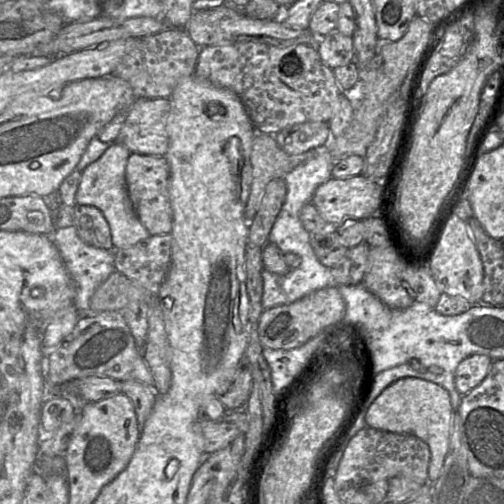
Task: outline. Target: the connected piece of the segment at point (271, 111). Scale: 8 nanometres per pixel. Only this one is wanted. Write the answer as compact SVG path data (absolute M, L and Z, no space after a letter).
M245 41L203 47L194 75L234 92L241 99L256 132L268 135L304 122L328 123L342 92L333 70L322 61L316 45L305 43L277 47Z

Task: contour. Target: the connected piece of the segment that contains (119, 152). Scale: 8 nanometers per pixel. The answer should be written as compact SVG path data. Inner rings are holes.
M119 143L110 144L102 156L81 173L76 205L98 208L107 220L115 250L125 249L147 239L150 234L136 215L126 185L126 165L131 152Z

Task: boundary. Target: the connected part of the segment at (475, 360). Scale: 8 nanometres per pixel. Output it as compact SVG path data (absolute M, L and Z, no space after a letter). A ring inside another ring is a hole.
M484 354L463 359L455 371L455 387L463 396L476 388L488 375L493 360Z

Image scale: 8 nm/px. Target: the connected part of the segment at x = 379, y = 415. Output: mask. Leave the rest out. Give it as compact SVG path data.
M404 377L392 383L376 398L365 415L365 422L374 429L411 434L424 441L430 449L429 483L435 483L448 453L452 415L450 395L445 388L427 380Z

